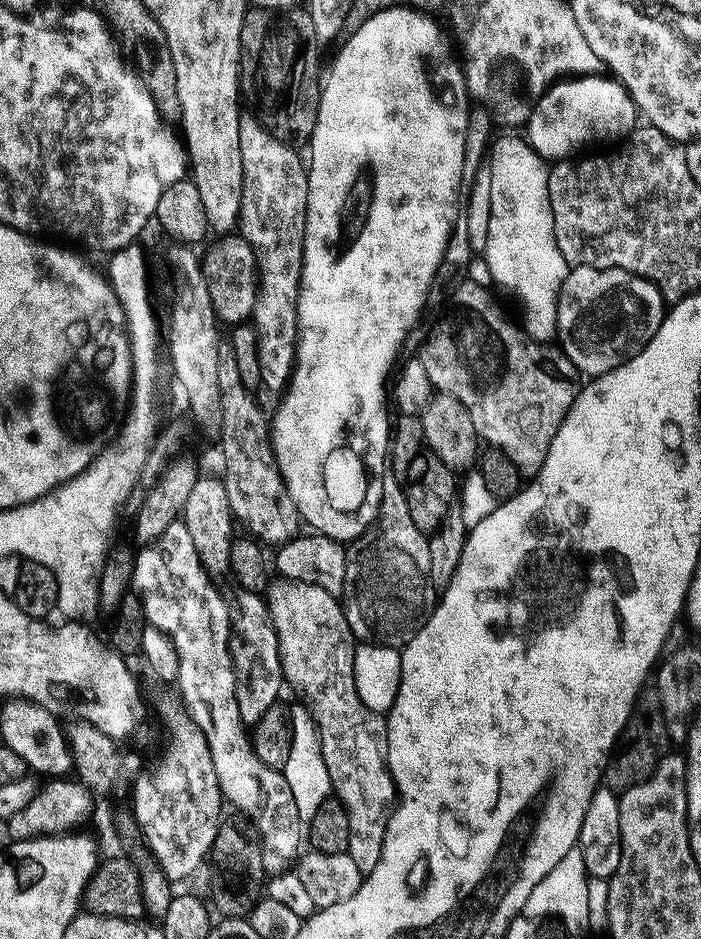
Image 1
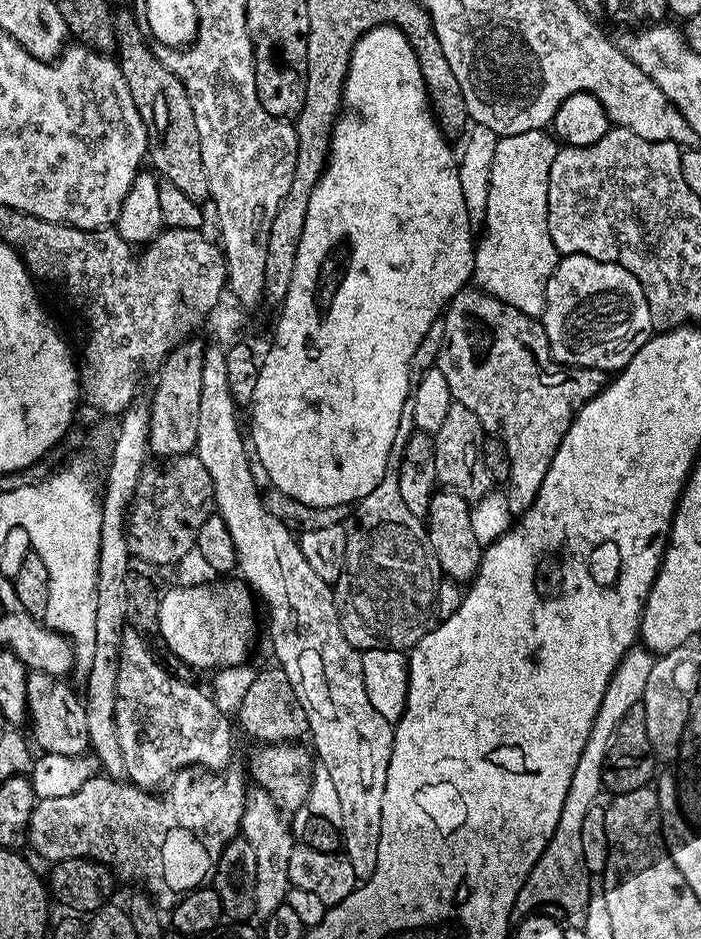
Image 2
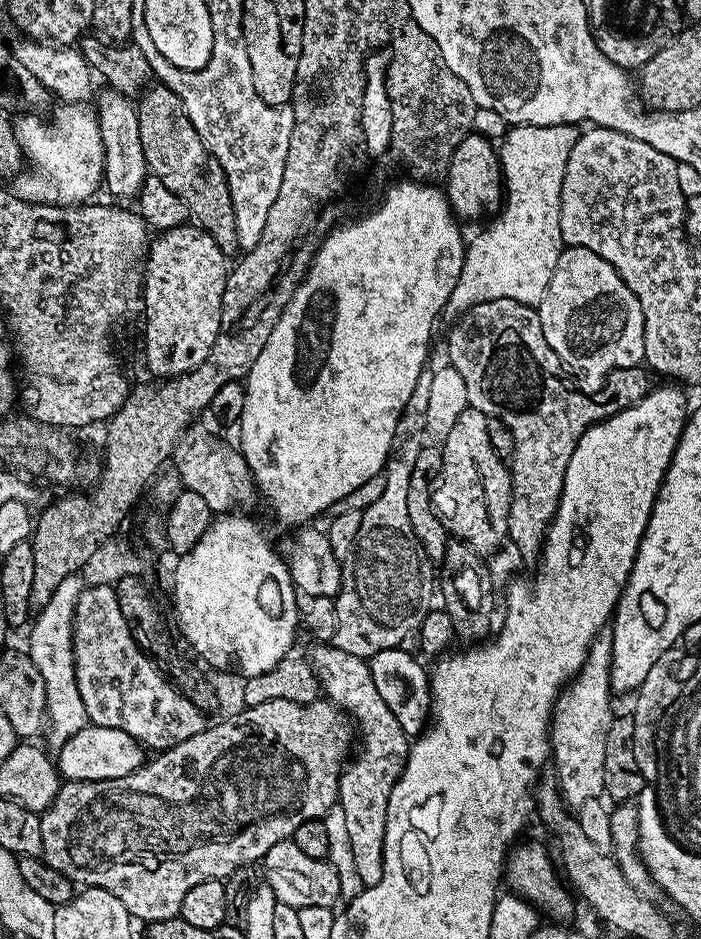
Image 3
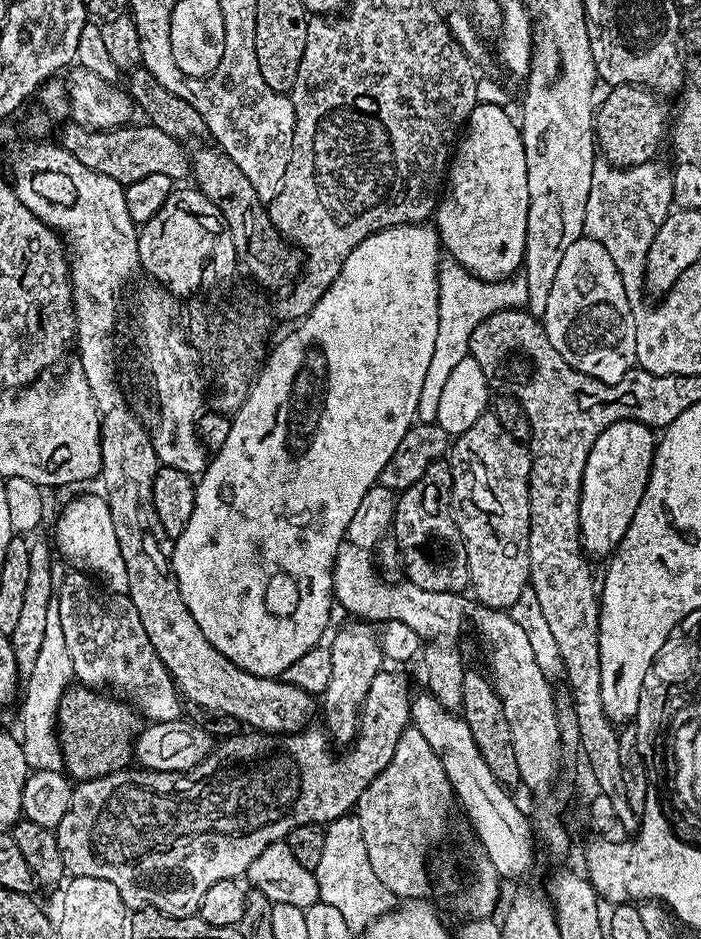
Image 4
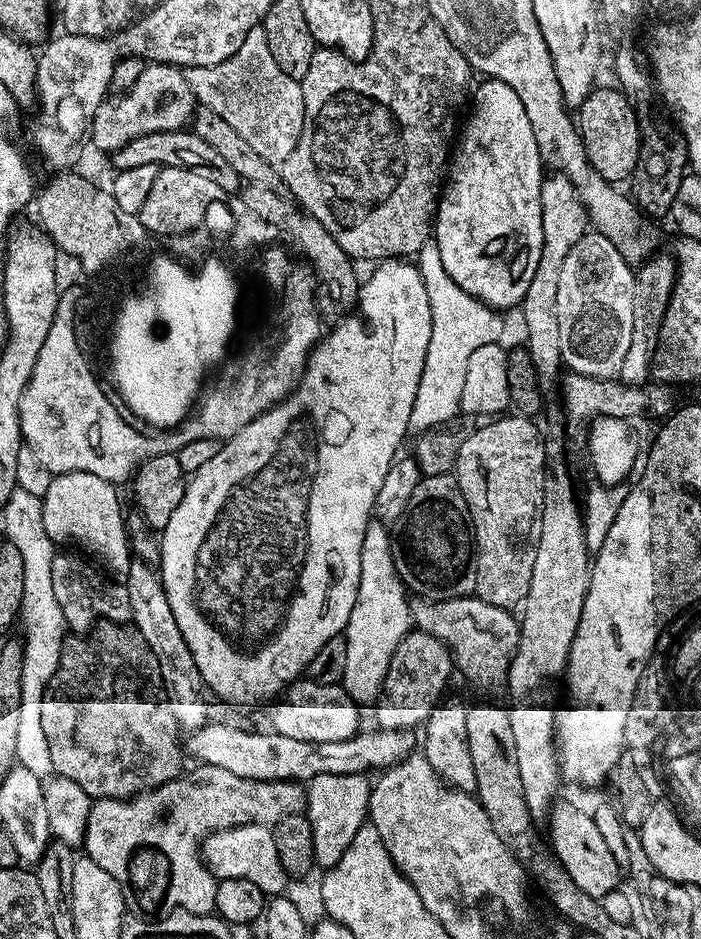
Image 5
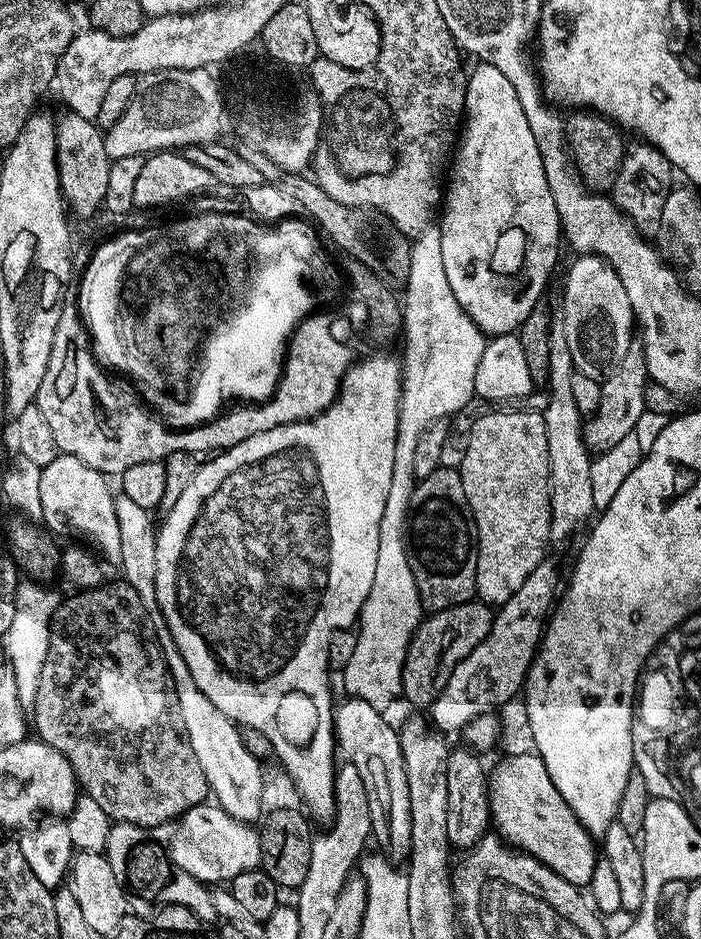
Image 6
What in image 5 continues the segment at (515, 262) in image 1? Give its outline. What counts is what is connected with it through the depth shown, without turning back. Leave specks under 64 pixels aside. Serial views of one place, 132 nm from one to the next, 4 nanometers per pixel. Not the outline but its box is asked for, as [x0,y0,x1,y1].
[409,243,504,434]

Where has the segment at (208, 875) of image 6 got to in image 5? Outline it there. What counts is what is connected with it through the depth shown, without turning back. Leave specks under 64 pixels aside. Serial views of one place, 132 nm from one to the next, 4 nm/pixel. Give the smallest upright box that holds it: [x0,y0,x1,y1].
[202,824,290,897]

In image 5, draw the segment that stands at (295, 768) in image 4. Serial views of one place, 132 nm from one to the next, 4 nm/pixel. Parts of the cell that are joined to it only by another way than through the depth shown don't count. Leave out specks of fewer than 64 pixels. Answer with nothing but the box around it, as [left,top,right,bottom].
[82,631,454,918]

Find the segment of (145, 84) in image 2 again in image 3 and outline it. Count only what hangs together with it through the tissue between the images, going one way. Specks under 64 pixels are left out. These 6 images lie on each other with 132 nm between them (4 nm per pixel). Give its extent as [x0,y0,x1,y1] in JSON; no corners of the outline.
[136,86,234,249]

